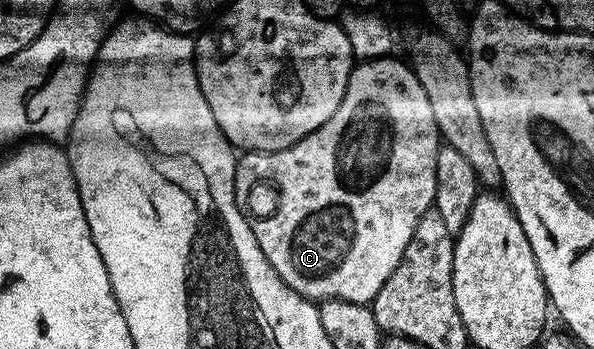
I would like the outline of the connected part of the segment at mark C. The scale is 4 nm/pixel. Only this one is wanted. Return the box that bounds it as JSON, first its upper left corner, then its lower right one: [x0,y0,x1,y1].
[235,58,443,305]

